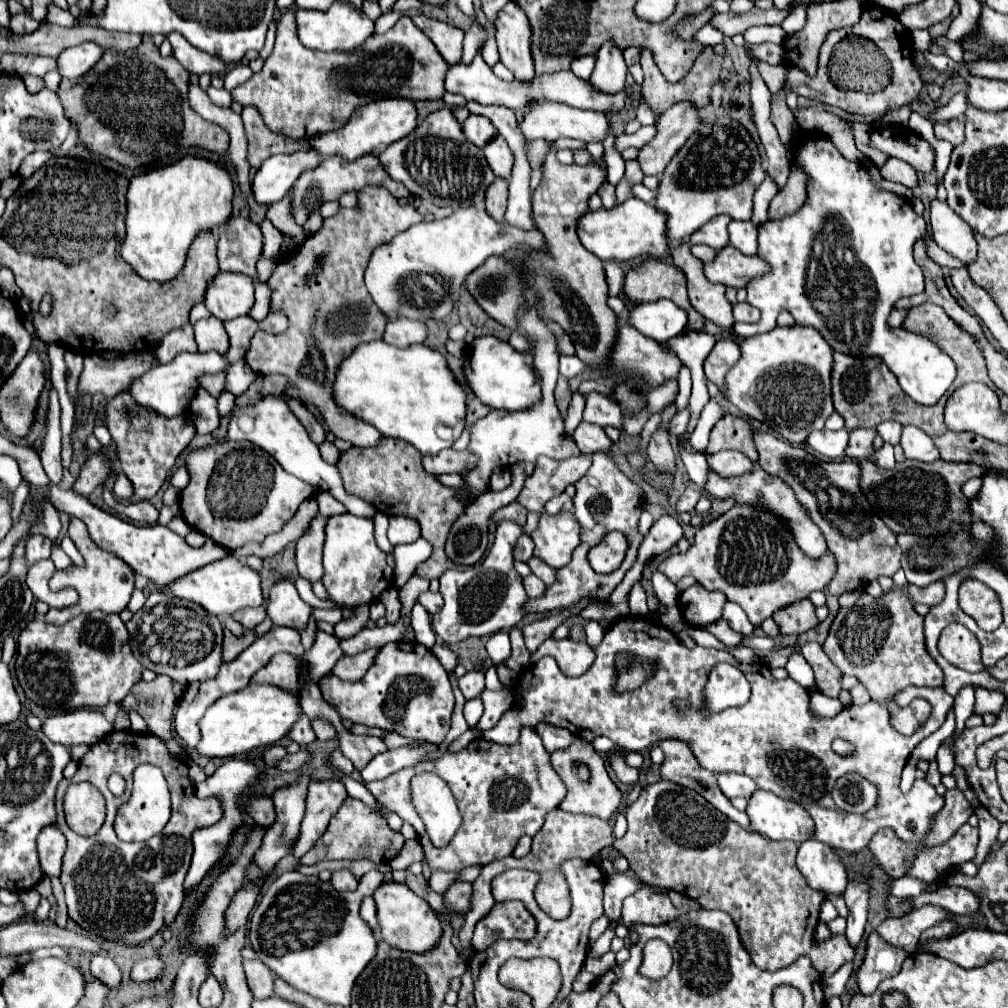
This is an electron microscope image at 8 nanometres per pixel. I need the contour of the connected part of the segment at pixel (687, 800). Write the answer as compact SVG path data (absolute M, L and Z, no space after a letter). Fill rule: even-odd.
M660 780L656 784L646 786L640 792L640 798L626 810L628 832L624 838L614 840L614 848L630 862L630 868L650 886L672 888L680 894L686 894L700 902L702 908L718 908L732 916L740 940L748 950L752 962L762 970L778 970L790 966L800 956L808 956L812 966L820 972L820 976L832 976L844 962L854 958L854 948L850 946L845 935L833 937L831 942L814 944L814 928L818 924L816 912L820 914L820 904L824 896L814 888L804 884L800 872L796 868L796 842L772 842L758 834L752 834L740 828L736 822L728 820L722 812L718 812L712 804L708 804L698 792L682 788L680 784L672 784L670 780Z

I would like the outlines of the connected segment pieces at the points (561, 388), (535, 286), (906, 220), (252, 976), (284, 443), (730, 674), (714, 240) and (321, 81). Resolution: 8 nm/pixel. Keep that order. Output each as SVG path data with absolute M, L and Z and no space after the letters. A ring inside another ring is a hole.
M564 376L558 378L554 396L556 396L556 406L558 406L558 410L560 410L560 416L562 416L562 420L564 420L564 418L566 418L566 412L568 412L568 404L570 404L570 400L572 400L572 392L570 392L568 380L566 380Z
M552 144L550 152L542 164L542 182L532 194L532 218L534 218L536 228L544 234L546 248L524 256L522 266L516 266L516 262L506 260L504 256L492 256L482 266L478 266L474 272L470 272L466 276L466 282L464 282L466 290L472 294L476 304L490 318L494 318L496 322L500 322L502 326L506 326L510 330L518 330L518 316L516 314L520 308L524 308L524 302L526 302L522 296L524 290L538 292L538 296L540 296L540 300L538 300L540 312L538 314L544 320L548 318L548 320L554 320L562 326L562 330L574 342L576 356L590 368L600 368L600 364L604 364L604 356L608 354L612 340L616 340L616 314L606 304L608 286L606 286L606 276L604 276L604 262L580 244L576 228L578 228L578 220L588 212L590 196L596 194L596 190L604 182L604 178L606 178L606 174L600 170L600 166L596 162L592 162L588 166L578 166L578 164L564 166L564 164L560 164L556 158L556 148Z
M812 138L812 154L796 154L792 162L808 176L808 198L792 217L768 221L758 228L758 256L772 264L772 272L750 280L746 302L762 312L758 322L760 330L772 330L780 310L786 308L798 324L820 328L834 350L850 356L880 356L910 398L926 406L936 404L956 378L952 358L932 344L932 340L886 324L896 300L924 290L924 276L914 262L912 250L914 244L926 236L926 220L912 210L912 204L906 198L876 190L866 168L846 160L828 138Z
M244 960L244 972L246 972L248 986L252 988L254 998L264 1000L274 996L276 974L266 964L262 964L260 960Z
M264 396L256 406L236 408L230 416L230 426L228 426L228 432L224 436L224 442L230 442L230 440L250 440L250 442L254 442L256 446L270 452L288 474L316 486L318 490L330 492L336 500L340 500L342 504L348 506L348 511L351 514L374 518L376 510L372 508L371 504L360 498L348 496L348 492L342 486L342 478L338 474L336 464L328 464L328 462L322 460L318 444L310 440L306 428L300 424L300 420L292 414L292 410L288 408L288 404L282 398ZM368 510L370 510L370 514L368 514Z
M718 663L710 672L706 683L704 714L746 704L748 696L750 696L750 684L744 674L728 663Z
M716 216L712 218L708 224L704 224L700 230L696 230L690 240L692 244L706 244L710 248L724 248L728 246L728 224L730 224L730 216Z
M286 10L278 22L276 30L276 44L264 68L254 74L248 82L232 90L232 100L242 106L254 106L262 114L266 126L272 132L284 134L296 142L308 142L316 134L326 134L338 130L348 124L352 112L378 98L410 98L410 100L434 100L444 96L444 60L436 52L436 46L412 24L408 16L400 18L394 28L386 34L376 34L364 48L356 48L356 52L312 52L310 48L302 46L294 26L294 10Z

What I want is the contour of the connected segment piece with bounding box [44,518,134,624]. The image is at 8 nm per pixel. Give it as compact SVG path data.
M70 518L68 536L76 544L78 552L84 556L86 566L72 566L72 568L68 568L68 572L56 572L50 580L50 590L56 592L56 590L62 590L62 588L70 586L78 592L78 602L74 606L68 606L68 608L58 608L58 610L50 608L44 616L44 620L50 622L50 624L66 624L72 616L84 614L84 612L94 612L94 610L116 612L116 614L122 612L128 606L132 590L134 590L134 572L132 572L132 568L128 568L128 564L124 564L120 558L112 556L110 552L100 550L90 538L82 520Z

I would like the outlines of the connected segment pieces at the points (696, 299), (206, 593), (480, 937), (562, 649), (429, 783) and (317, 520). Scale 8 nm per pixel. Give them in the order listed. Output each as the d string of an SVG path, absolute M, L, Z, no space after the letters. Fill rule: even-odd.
M680 244L672 250L674 266L680 268L688 282L688 298L690 304L706 318L712 320L720 328L732 328L732 306L724 298L724 286L712 284L704 276L704 264L692 256L690 248L686 244Z
M226 556L222 560L216 560L212 564L206 564L194 572L188 572L186 576L174 580L172 584L160 588L166 594L190 600L212 612L214 616L230 616L236 610L248 608L248 606L260 606L264 602L262 590L260 590L260 574L236 560L234 556Z
M520 900L496 902L492 912L484 916L474 930L472 946L476 952L486 950L498 938L502 940L532 940L536 936L536 918Z
M548 638L548 640L544 640L544 644L538 648L538 652L532 654L532 658L530 658L532 664L546 654L554 656L561 671L570 677L584 674L594 662L594 652L586 652L586 644L576 642L572 638L564 638L564 640Z
M430 772L416 774L410 782L412 803L426 824L426 832L435 847L441 848L450 842L460 826L462 816L456 806L456 798L448 784Z
M314 516L308 532L296 542L296 566L302 578L308 582L318 582L324 574L322 570L322 546L324 546L326 518Z

